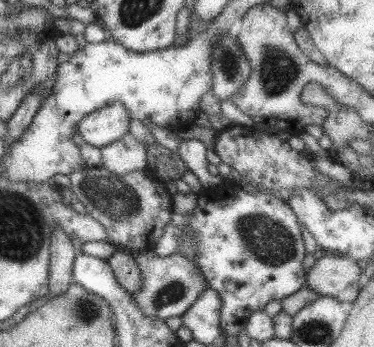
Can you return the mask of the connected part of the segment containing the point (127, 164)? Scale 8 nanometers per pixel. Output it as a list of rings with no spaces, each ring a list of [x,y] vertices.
[[[127,132],[119,140],[100,148],[101,167],[121,176],[131,171],[143,171],[147,166],[145,143]]]

